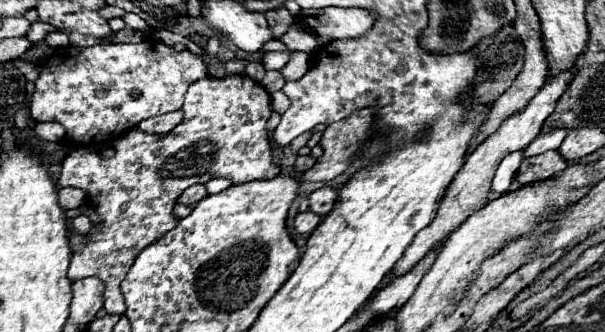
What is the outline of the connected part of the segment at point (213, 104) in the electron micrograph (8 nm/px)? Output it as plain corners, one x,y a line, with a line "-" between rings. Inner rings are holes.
231,74
225,78
203,78
189,86
183,102
183,120
171,132
163,136
155,136
145,144
139,144
139,132
129,130
123,138
115,142
115,156
113,158
99,158
91,148
77,148
73,150
61,166
59,186
75,186
85,190
87,202
99,216
97,224
91,224
89,232
83,236
87,242
83,244
81,252
71,254
69,264
69,280
79,280
87,276
95,276
105,284
103,292
103,308
109,314
123,314
125,302
119,290
121,278
125,278
133,258
153,240
161,238
167,230
177,224
177,218
171,214
177,196
199,182
207,182
209,178
229,178
235,184
243,184
249,180
271,180
281,172
281,166
273,162
273,148
269,142
267,120
271,116
271,96
267,90
251,80
245,74

